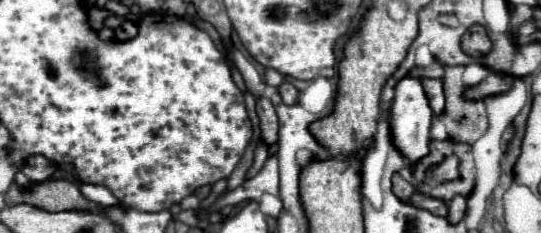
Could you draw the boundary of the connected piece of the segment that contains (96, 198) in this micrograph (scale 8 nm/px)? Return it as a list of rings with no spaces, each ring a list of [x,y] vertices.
[[[82,183],[80,185],[80,191],[82,191],[82,195],[88,199],[88,201],[92,201],[92,203],[98,203],[100,207],[116,207],[116,205],[122,205],[106,187],[102,187],[102,185],[86,185],[86,183]]]

